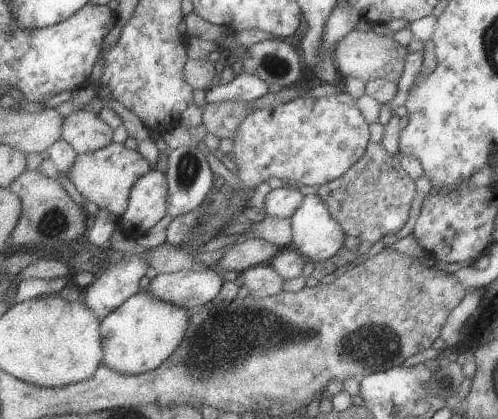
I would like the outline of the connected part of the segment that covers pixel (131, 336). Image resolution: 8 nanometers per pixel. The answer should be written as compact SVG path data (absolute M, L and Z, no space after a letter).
M145 290L129 296L99 322L103 355L100 364L121 375L137 375L156 368L174 352L188 326L189 311L161 301Z

